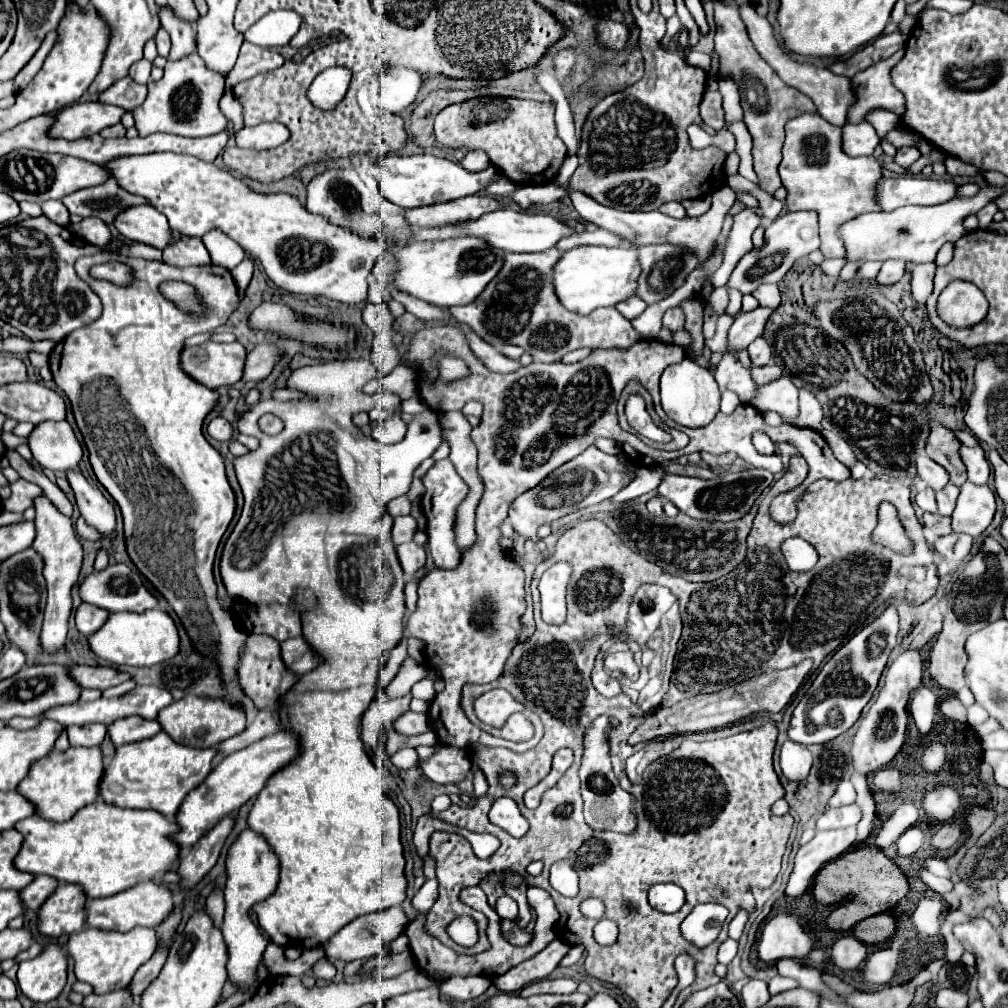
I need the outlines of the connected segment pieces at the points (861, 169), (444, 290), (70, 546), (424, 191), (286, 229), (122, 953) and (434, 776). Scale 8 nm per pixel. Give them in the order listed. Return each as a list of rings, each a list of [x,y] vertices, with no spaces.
[[[817,112],[801,114],[785,126],[785,144],[783,144],[783,160],[779,166],[779,174],[783,180],[783,186],[787,188],[787,208],[791,212],[795,210],[817,210],[819,212],[819,234],[821,234],[821,252],[825,258],[843,258],[845,248],[841,238],[837,236],[837,228],[865,212],[879,210],[875,204],[875,184],[881,178],[881,164],[873,158],[873,162],[867,162],[867,158],[849,158],[841,148],[841,128],[829,124],[825,118],[821,118]]]
[[[469,236],[451,240],[415,242],[397,250],[395,258],[397,266],[393,272],[391,288],[411,294],[439,308],[471,304],[503,266],[501,250],[491,248],[487,242]]]
[[[41,496],[41,500],[37,500],[37,504],[33,504],[33,506],[37,510],[37,516],[35,516],[37,536],[33,540],[33,548],[41,554],[41,558],[45,562],[45,580],[47,580],[47,590],[49,590],[49,598],[47,598],[47,606],[45,606],[45,620],[43,620],[43,628],[41,628],[41,648],[47,654],[55,654],[65,646],[67,620],[71,614],[71,590],[79,582],[83,548],[79,544],[71,518],[61,514],[49,498]]]
[[[413,154],[413,156],[385,156],[377,160],[375,156],[365,156],[361,162],[371,176],[375,176],[381,184],[383,196],[401,206],[401,208],[415,208],[423,204],[435,204],[435,202],[447,202],[461,196],[477,194],[485,188],[487,182],[493,178],[499,178],[499,172],[495,166],[489,166],[483,172],[467,172],[461,164],[455,164],[445,158],[437,158],[431,154]]]
[[[171,152],[149,154],[149,156],[123,156],[121,160],[109,160],[105,168],[113,172],[111,178],[115,178],[117,184],[125,188],[125,192],[129,190],[135,196],[145,198],[149,206],[163,212],[173,232],[179,232],[183,236],[197,236],[197,238],[201,238],[205,232],[211,232],[213,228],[225,232],[253,260],[259,260],[265,274],[277,288],[291,294],[307,294],[317,298],[321,296],[341,304],[353,304],[353,306],[367,304],[371,270],[379,260],[379,256],[387,250],[385,238],[365,238],[365,236],[357,236],[357,232],[349,228],[329,224],[325,216],[317,216],[309,212],[303,204],[299,204],[295,196],[285,192],[277,192],[277,194],[255,192],[241,178],[235,178],[231,172],[221,170],[215,164],[197,160],[195,156],[183,156]]]
[[[133,928],[131,932],[103,932],[103,930],[81,930],[69,936],[67,952],[75,960],[75,976],[81,982],[93,986],[95,994],[117,992],[129,984],[141,964],[145,964],[157,948],[157,936],[153,928]]]
[[[437,742],[433,748],[435,748],[435,752],[431,758],[417,762],[417,766],[433,782],[457,784],[471,772],[471,760],[469,760],[467,752],[461,752],[459,748],[453,748],[449,744],[441,744],[441,742]]]

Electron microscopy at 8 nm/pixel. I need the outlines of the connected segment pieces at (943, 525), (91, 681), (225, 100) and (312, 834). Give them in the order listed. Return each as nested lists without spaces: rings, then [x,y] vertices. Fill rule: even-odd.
[[[923,514],[923,524],[929,532],[933,532],[935,536],[945,536],[951,534],[951,518],[939,516],[939,514]]]
[[[71,666],[69,676],[81,684],[81,688],[97,688],[105,690],[129,680],[127,674],[121,674],[113,668],[91,668],[91,666]]]
[[[226,90],[222,96],[220,103],[220,110],[225,117],[234,123],[234,132],[238,132],[244,127],[242,117],[242,106],[239,101],[234,97],[231,90]]]
[[[335,360],[335,362],[327,362],[327,364],[315,364],[315,366],[305,366],[305,368],[297,368],[295,372],[291,372],[291,376],[287,378],[287,388],[291,390],[299,390],[303,394],[307,394],[307,398],[301,400],[289,400],[289,402],[277,402],[277,400],[263,400],[257,402],[255,406],[251,406],[243,418],[237,424],[237,430],[249,436],[259,438],[259,448],[255,452],[249,452],[245,456],[237,456],[233,460],[235,466],[235,474],[239,480],[239,486],[243,490],[245,496],[245,506],[241,512],[241,518],[235,526],[235,530],[231,532],[231,536],[225,542],[223,548],[223,556],[221,556],[221,578],[223,584],[227,588],[227,594],[231,600],[245,600],[247,604],[287,604],[289,600],[293,600],[293,596],[297,594],[299,588],[303,588],[307,594],[311,594],[317,600],[317,608],[313,610],[305,610],[301,612],[301,624],[303,624],[303,638],[309,640],[309,644],[313,644],[313,648],[317,648],[317,652],[321,652],[321,668],[317,668],[317,672],[309,672],[309,676],[301,676],[299,682],[279,700],[279,708],[281,708],[281,716],[285,716],[285,728],[283,730],[293,730],[293,734],[297,736],[297,740],[301,742],[301,752],[297,756],[297,760],[291,760],[285,768],[277,770],[265,784],[265,788],[259,792],[255,806],[249,814],[249,828],[255,832],[261,832],[269,844],[273,846],[273,850],[279,856],[281,850],[281,880],[279,886],[275,890],[273,896],[269,896],[267,900],[259,902],[257,906],[253,906],[259,926],[261,930],[269,936],[269,940],[277,946],[289,944],[295,948],[311,948],[311,946],[321,946],[325,940],[329,940],[341,926],[349,924],[351,920],[363,916],[363,914],[371,914],[371,912],[379,912],[385,910],[389,906],[399,906],[405,900],[405,876],[403,876],[403,868],[405,868],[405,858],[403,858],[403,846],[401,846],[401,830],[399,830],[399,810],[393,804],[393,800],[381,790],[381,780],[383,780],[383,770],[369,758],[369,754],[365,752],[365,746],[361,742],[361,716],[363,712],[369,708],[369,704],[377,698],[377,690],[383,684],[379,680],[381,676],[381,656],[387,656],[405,636],[407,636],[407,628],[405,628],[405,594],[403,594],[403,586],[405,586],[405,578],[403,578],[403,570],[401,564],[397,560],[395,554],[395,546],[391,542],[391,522],[393,518],[387,512],[387,504],[389,500],[403,496],[409,492],[411,480],[413,480],[413,470],[429,456],[433,456],[433,452],[441,446],[443,438],[441,438],[441,430],[439,430],[439,420],[437,414],[433,410],[425,410],[421,414],[413,416],[413,422],[405,434],[405,440],[397,442],[397,444],[381,444],[377,442],[373,436],[365,436],[355,424],[353,424],[353,416],[359,412],[369,412],[373,408],[373,398],[369,394],[361,392],[361,386],[367,382],[367,368],[369,364],[365,360]],[[353,376],[357,376],[357,388],[349,388],[349,380],[353,380]],[[263,414],[275,414],[283,420],[285,428],[281,434],[277,436],[267,436],[259,430],[257,420]],[[331,486],[335,486],[335,492],[341,488],[341,494],[331,494]],[[297,494],[309,494],[309,498],[305,502],[299,502],[299,506],[293,510],[293,502],[297,498]],[[321,496],[341,496],[341,500],[325,500],[321,502]],[[375,546],[375,552],[371,552],[369,548]]]

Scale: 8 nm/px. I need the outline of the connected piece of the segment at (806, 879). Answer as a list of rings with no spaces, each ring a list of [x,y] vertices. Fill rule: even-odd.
[[[839,830],[817,832],[813,840],[809,840],[797,850],[795,866],[787,882],[787,896],[791,898],[801,896],[809,886],[811,878],[817,874],[817,870],[829,860],[837,858],[833,854],[839,854],[839,852],[843,852],[839,850]]]

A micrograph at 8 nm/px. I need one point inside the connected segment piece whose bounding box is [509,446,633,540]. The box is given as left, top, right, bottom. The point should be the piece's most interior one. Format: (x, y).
(593, 476)

